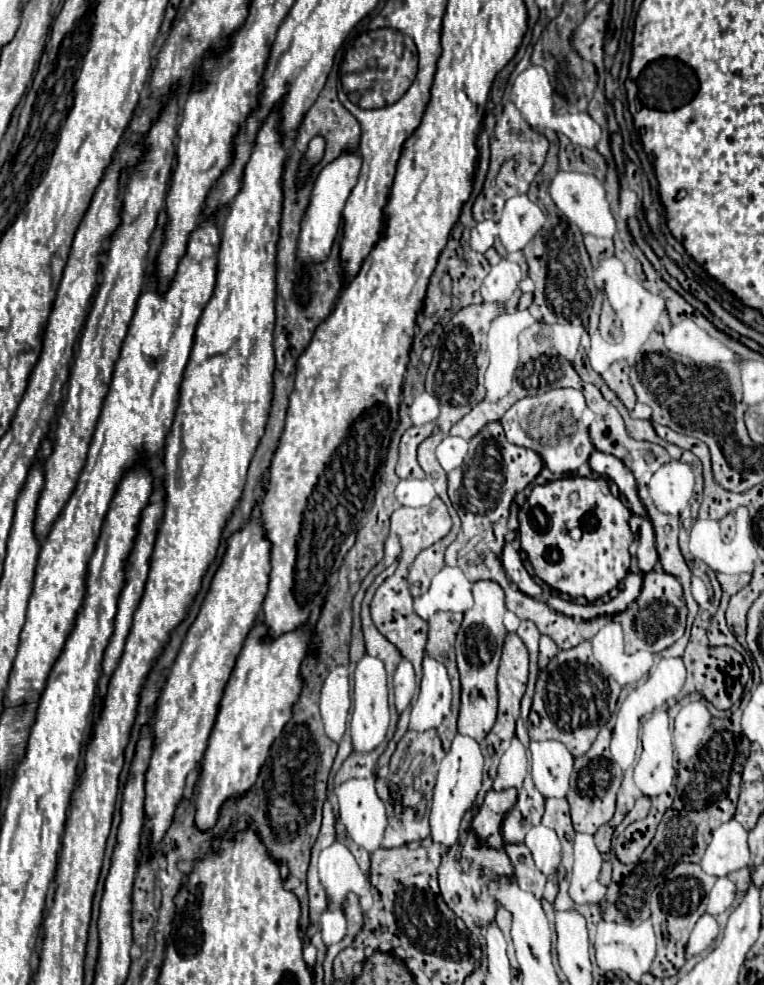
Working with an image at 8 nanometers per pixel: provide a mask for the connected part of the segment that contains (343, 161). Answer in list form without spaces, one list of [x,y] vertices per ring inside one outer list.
[[[343,153],[339,159],[329,163],[315,179],[315,187],[311,193],[311,201],[307,207],[307,213],[301,223],[301,235],[299,235],[299,261],[323,261],[327,253],[331,251],[331,245],[335,241],[339,223],[341,223],[341,211],[345,207],[345,201],[351,193],[351,189],[357,183],[357,175],[361,169],[361,159],[355,153]]]

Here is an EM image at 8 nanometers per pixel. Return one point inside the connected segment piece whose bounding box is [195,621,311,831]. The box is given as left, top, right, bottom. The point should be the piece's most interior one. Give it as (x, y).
(256, 704)

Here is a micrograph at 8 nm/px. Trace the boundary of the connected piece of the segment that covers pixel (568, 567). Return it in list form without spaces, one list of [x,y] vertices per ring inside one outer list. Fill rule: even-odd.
[[[569,477],[551,481],[545,485],[535,485],[531,489],[529,499],[519,511],[519,541],[521,549],[527,553],[535,575],[543,579],[551,589],[571,597],[579,599],[585,597],[589,603],[603,599],[609,595],[611,589],[615,589],[629,573],[631,565],[631,553],[629,547],[633,543],[633,533],[629,529],[629,509],[611,495],[609,485],[603,477],[599,479],[587,479],[587,477]],[[571,529],[581,529],[583,537],[579,541],[571,539]]]

